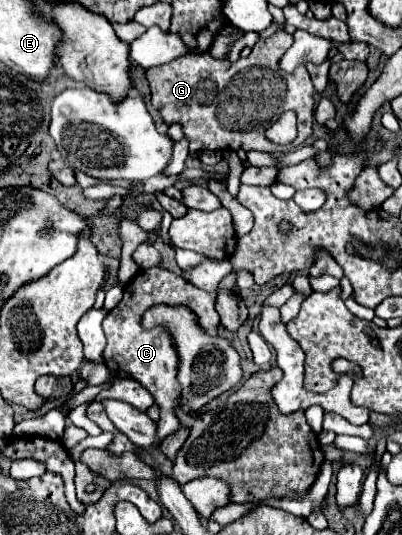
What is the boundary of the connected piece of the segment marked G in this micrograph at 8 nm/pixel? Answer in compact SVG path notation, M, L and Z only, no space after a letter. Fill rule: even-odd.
M277 30L271 38L259 40L247 58L237 62L225 62L213 58L209 52L185 54L183 58L171 60L169 64L155 66L147 70L147 80L151 84L153 106L161 112L167 126L179 122L185 136L189 138L191 152L203 150L263 150L269 154L287 152L305 144L311 136L313 124L313 84L305 66L295 68L295 72L281 72L279 60L291 48L293 36L285 30ZM285 110L295 110L299 116L299 138L289 146L277 146L267 140L265 130L281 116Z

